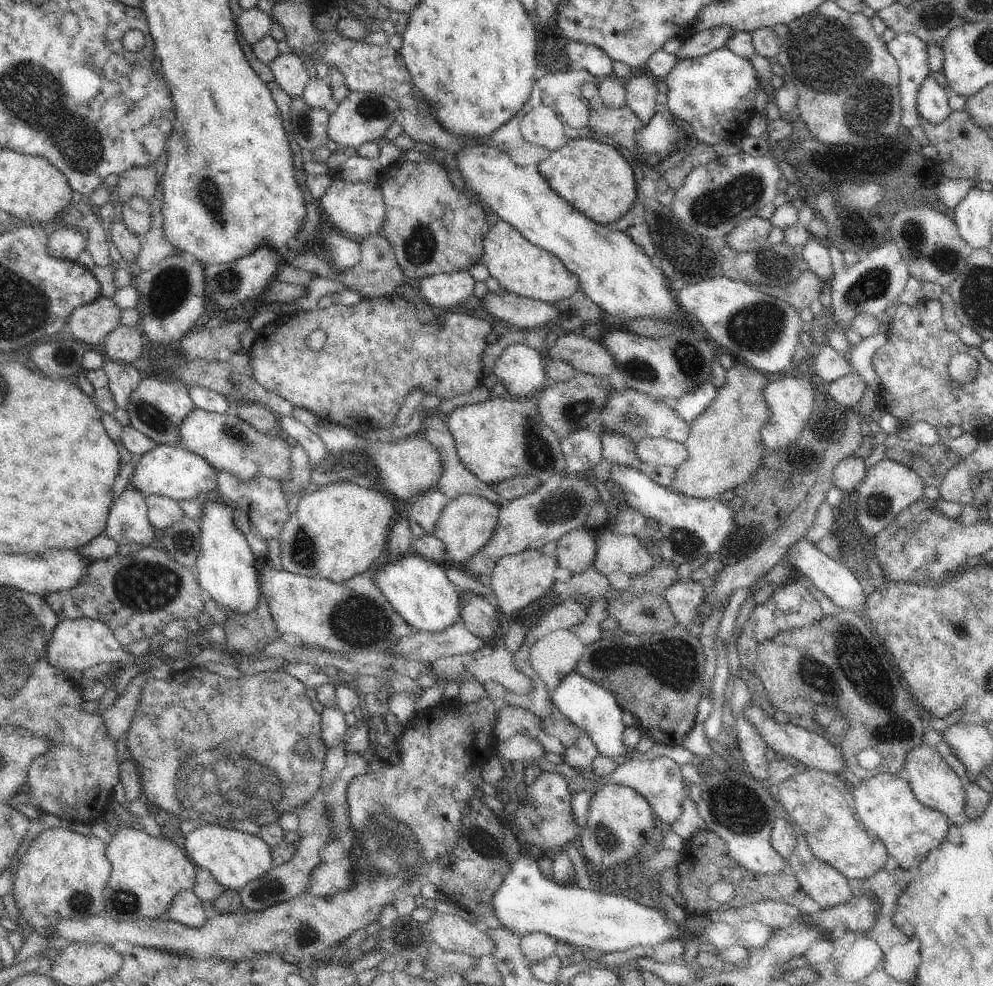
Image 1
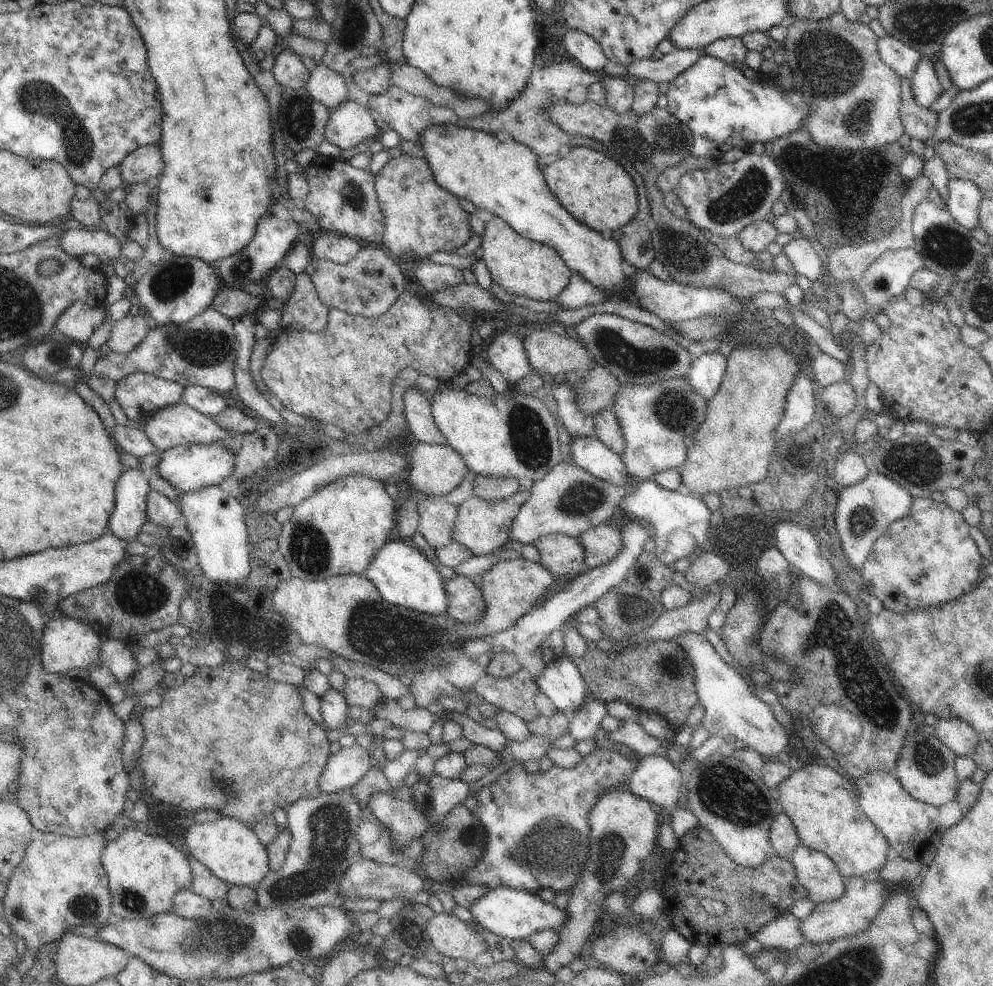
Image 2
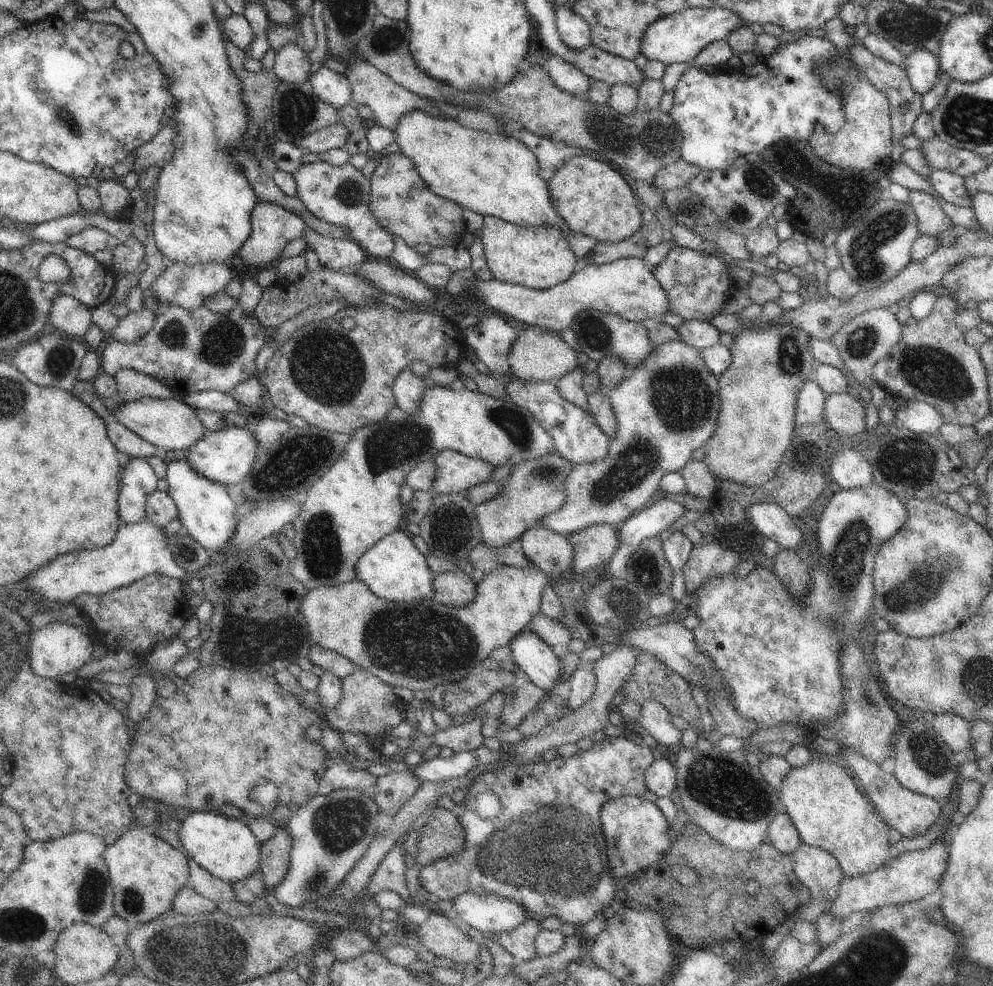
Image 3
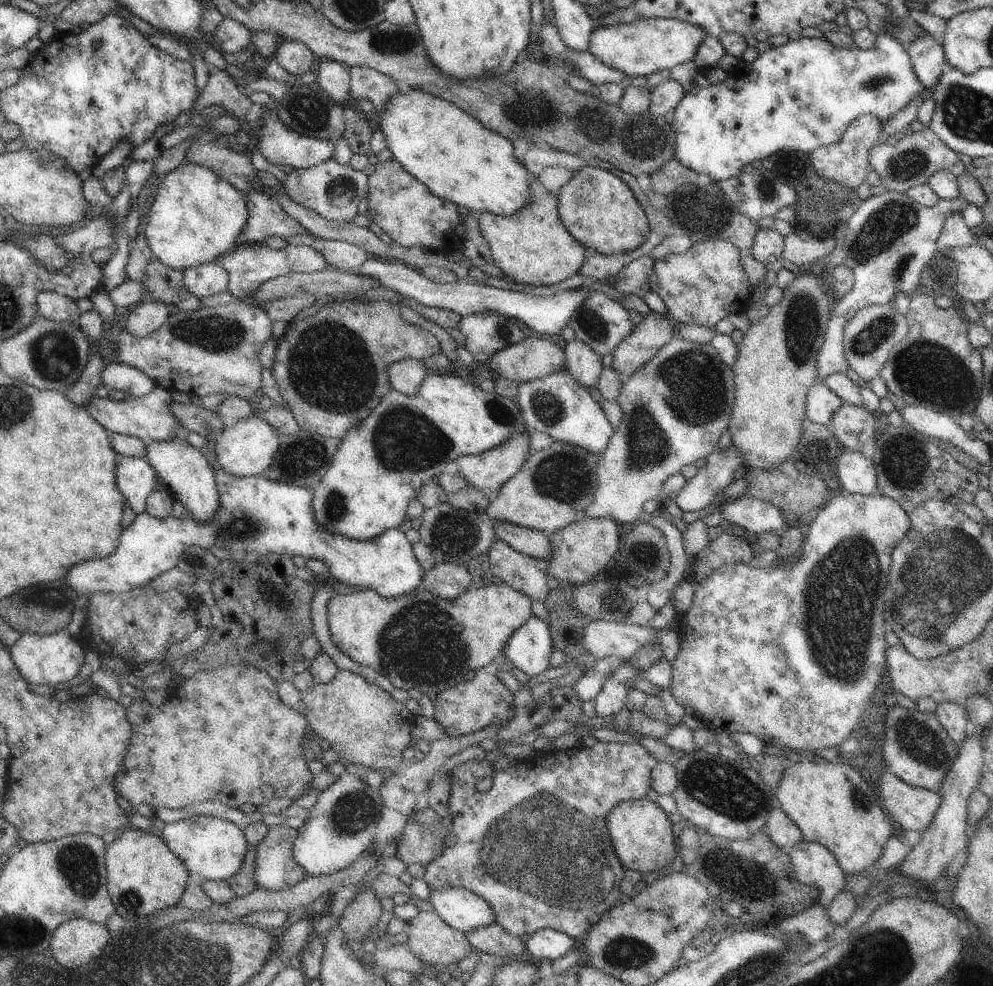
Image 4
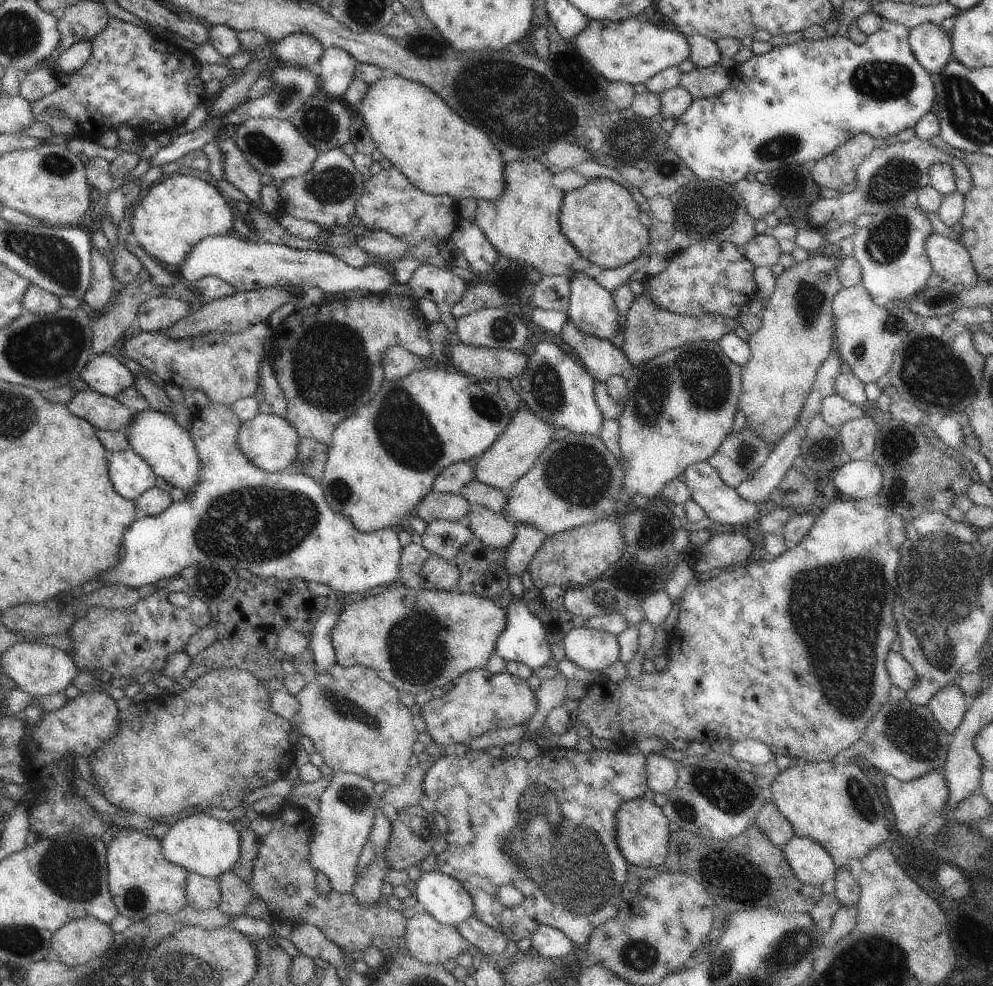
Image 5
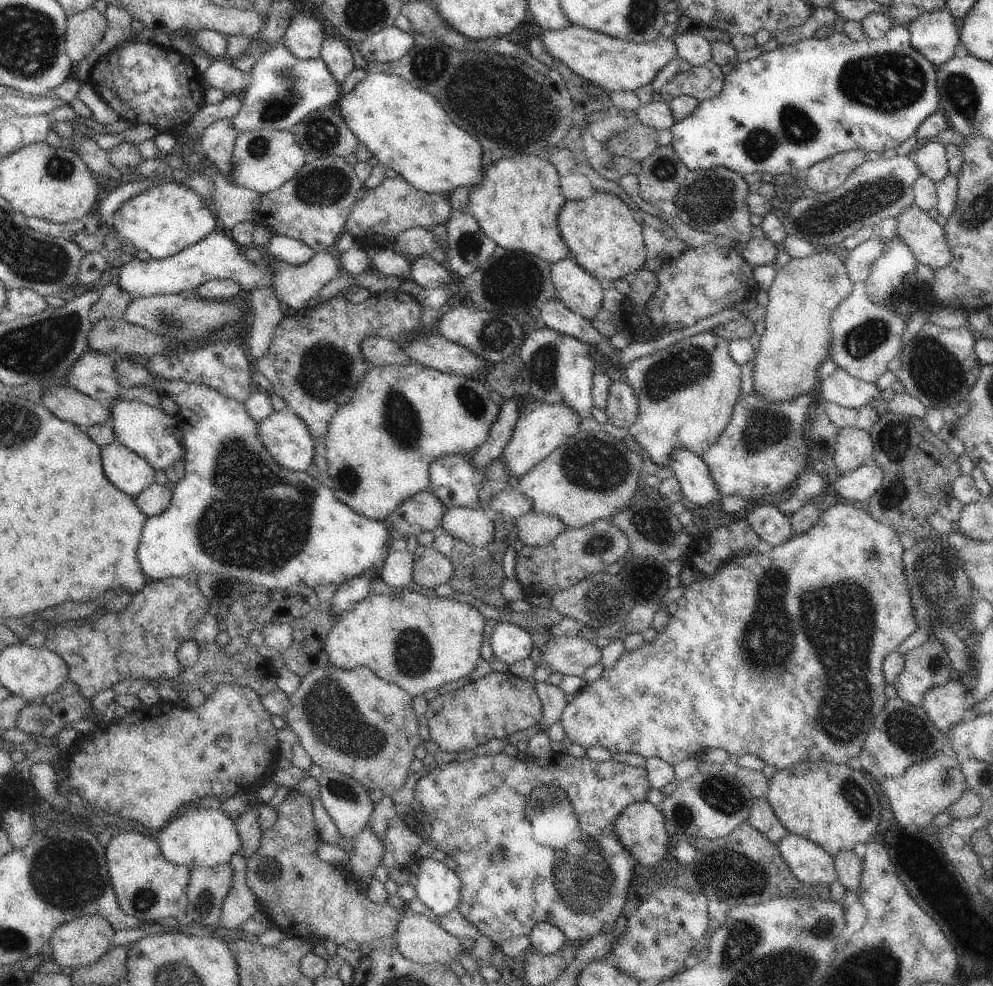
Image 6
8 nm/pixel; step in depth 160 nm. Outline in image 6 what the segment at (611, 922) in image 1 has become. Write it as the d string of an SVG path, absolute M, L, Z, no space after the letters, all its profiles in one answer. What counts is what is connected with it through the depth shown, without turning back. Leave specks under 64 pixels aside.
M432 857L423 858L414 869L417 876L415 885L417 897L436 916L444 916L456 909L461 890L460 877L443 861Z

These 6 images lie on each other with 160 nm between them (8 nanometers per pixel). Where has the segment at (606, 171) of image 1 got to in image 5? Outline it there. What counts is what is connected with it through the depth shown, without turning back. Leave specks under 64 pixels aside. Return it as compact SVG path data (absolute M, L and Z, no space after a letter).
M595 178L582 188L577 188L565 195L559 221L562 234L578 249L581 256L588 258L602 270L617 269L642 256L650 244L649 230L640 223L639 212L638 203L623 186L610 179Z

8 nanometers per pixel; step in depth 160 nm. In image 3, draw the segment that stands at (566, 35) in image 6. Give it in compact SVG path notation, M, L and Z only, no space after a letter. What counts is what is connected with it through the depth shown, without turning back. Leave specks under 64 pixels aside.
M696 7L672 13L648 25L639 46L639 55L643 54L648 61L658 61L666 66L683 62L690 64L703 48L706 48L711 42L725 39L729 32L740 25L744 25L744 18L732 8Z

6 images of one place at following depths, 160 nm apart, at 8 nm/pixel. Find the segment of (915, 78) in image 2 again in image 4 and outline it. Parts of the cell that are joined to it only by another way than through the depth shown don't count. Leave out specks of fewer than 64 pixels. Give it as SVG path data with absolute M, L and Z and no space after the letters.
M924 33L907 51L915 75L930 92L948 68L943 43L934 35Z

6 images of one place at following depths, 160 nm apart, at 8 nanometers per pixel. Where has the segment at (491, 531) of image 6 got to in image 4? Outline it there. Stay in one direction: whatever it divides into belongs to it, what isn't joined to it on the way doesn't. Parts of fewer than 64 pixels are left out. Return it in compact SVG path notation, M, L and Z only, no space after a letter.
M494 521L492 526L496 539L507 542L516 552L544 560L551 555L551 540L545 532L508 521Z

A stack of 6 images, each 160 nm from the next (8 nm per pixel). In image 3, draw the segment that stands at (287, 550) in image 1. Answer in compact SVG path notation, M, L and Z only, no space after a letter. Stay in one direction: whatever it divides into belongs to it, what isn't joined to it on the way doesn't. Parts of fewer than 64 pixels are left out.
M437 385L424 391L419 409L414 414L405 413L395 402L382 420L353 432L340 458L303 497L298 516L292 522L296 532L292 541L296 550L296 558L291 563L292 574L307 591L356 580L358 559L379 540L404 526L406 509L400 502L400 486L406 484L406 474L419 461L434 460L441 452L453 450L497 467L512 460L514 469L525 460L537 459L554 451L554 445L552 437L535 416L507 397L494 398L480 391L457 391Z

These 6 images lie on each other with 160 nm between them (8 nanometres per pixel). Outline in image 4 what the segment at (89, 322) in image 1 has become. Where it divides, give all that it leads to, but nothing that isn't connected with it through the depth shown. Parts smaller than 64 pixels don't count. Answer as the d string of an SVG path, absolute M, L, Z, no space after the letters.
M42 291L37 296L38 316L63 323L78 321L82 312L71 298L56 291Z

